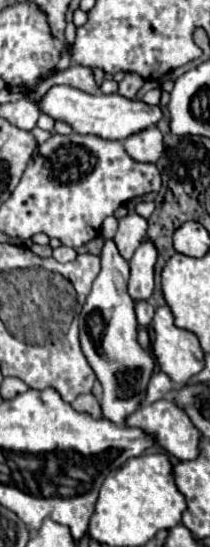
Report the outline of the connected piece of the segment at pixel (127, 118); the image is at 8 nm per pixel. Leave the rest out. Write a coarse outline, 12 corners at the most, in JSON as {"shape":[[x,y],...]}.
{"shape":[[53,85],[39,111],[75,133],[125,139],[161,109],[117,93]]}

